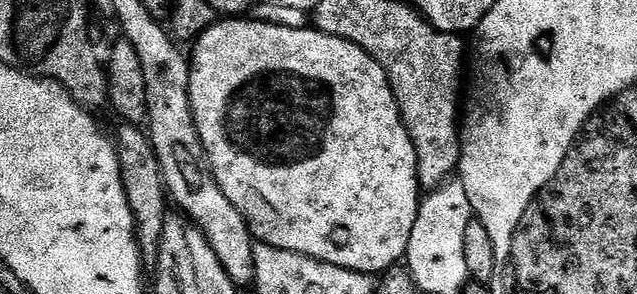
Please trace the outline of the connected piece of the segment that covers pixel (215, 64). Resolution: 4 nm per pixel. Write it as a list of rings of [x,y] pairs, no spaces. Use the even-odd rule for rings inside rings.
[[[222,19],[208,31],[204,31],[193,42],[194,57],[190,61],[190,102],[196,131],[202,144],[205,164],[211,175],[220,183],[224,195],[228,195],[232,207],[240,211],[251,234],[261,244],[271,245],[284,251],[299,253],[336,267],[351,269],[357,273],[381,275],[393,269],[405,258],[408,239],[412,239],[412,227],[416,227],[416,215],[420,204],[418,183],[418,160],[414,140],[402,122],[402,112],[394,98],[388,75],[368,51],[356,47],[348,39],[321,33],[319,29],[307,27],[293,29],[283,25],[273,25],[267,21],[253,19]]]

